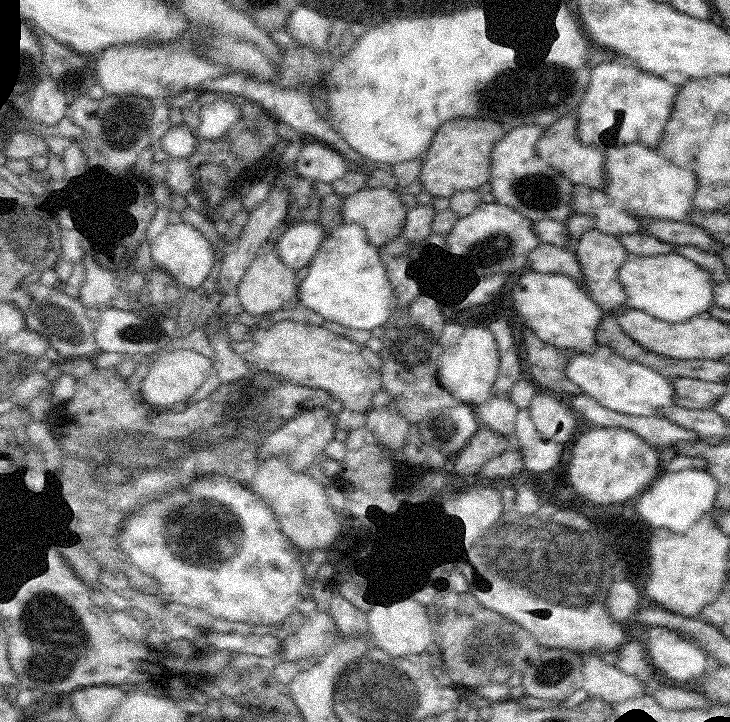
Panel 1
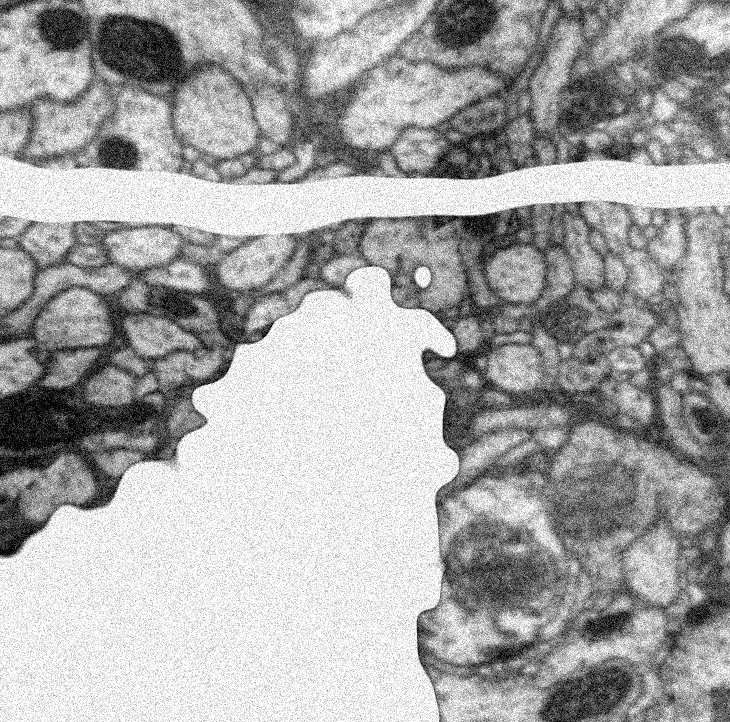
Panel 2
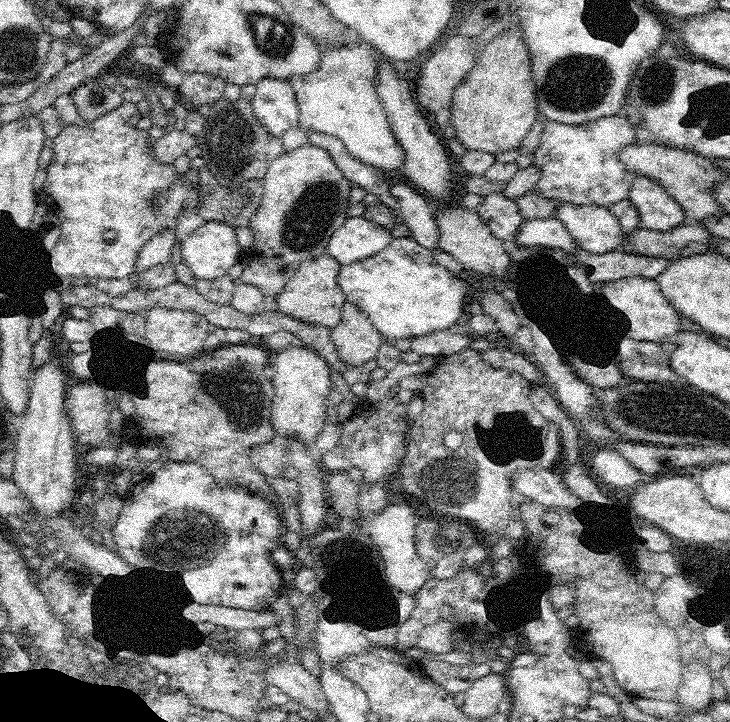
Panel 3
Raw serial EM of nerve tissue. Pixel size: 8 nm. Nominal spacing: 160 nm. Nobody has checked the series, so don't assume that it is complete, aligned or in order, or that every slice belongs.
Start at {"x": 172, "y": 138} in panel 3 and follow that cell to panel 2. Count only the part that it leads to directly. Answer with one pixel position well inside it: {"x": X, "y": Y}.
{"x": 589, "y": 267}

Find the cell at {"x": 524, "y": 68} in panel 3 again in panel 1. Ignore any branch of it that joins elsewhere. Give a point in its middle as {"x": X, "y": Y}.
{"x": 456, "y": 160}

